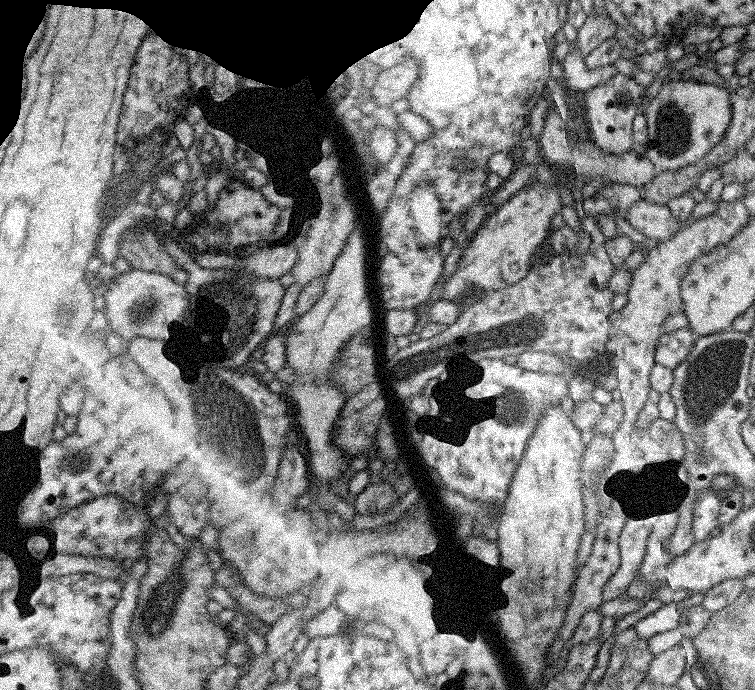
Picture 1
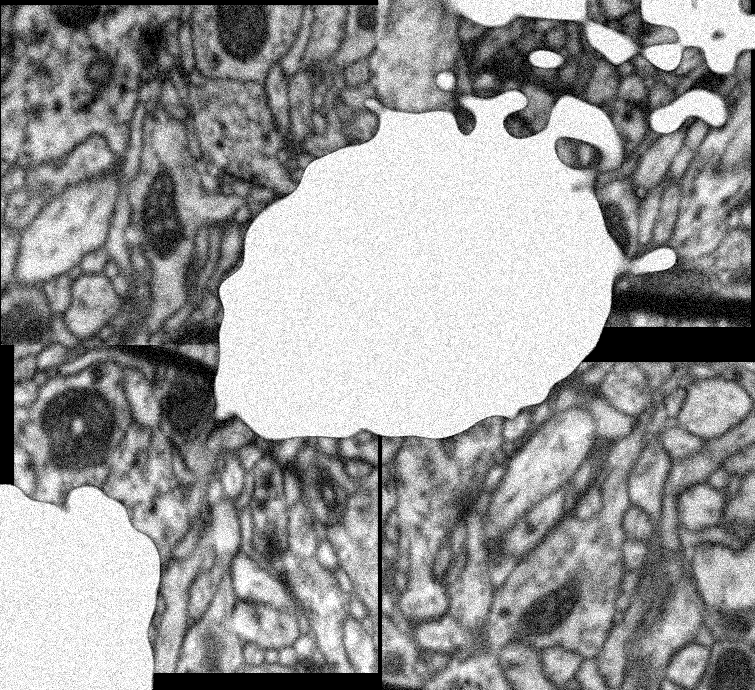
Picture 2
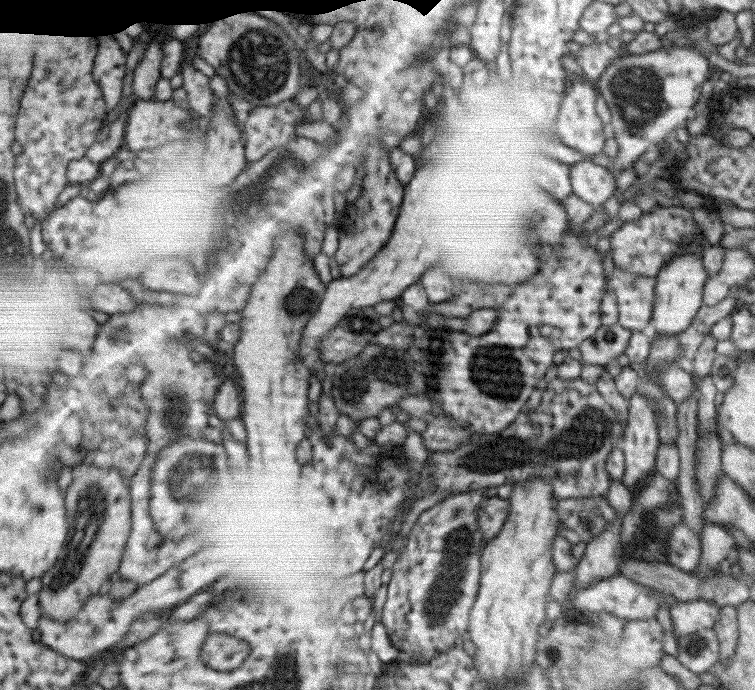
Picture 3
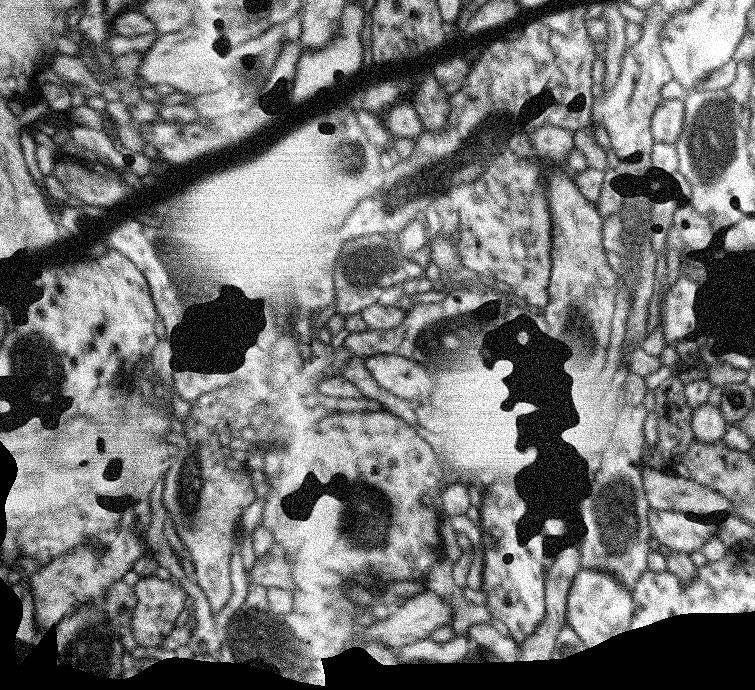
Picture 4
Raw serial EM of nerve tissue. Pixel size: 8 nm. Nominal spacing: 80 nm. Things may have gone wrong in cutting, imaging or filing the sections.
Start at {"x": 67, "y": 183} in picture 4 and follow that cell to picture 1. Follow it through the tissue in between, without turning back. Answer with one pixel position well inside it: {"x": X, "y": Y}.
{"x": 143, "y": 243}

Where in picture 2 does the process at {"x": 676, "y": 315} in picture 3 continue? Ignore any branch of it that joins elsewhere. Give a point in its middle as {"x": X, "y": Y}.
{"x": 723, "y": 581}

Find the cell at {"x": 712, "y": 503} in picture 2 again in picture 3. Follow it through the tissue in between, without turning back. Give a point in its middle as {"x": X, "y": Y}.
{"x": 591, "y": 183}

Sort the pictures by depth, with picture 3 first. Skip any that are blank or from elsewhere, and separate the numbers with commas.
3, 1, 4, 2

